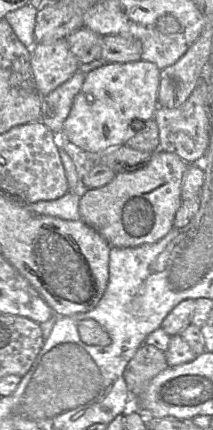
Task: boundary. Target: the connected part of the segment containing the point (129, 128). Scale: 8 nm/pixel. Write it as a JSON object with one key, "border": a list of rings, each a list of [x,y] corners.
{"border":[[[139,60],[106,63],[87,73],[64,122],[61,132],[64,139],[98,156],[125,145],[132,133],[143,128],[144,121],[154,118],[160,72],[154,63]]]}

